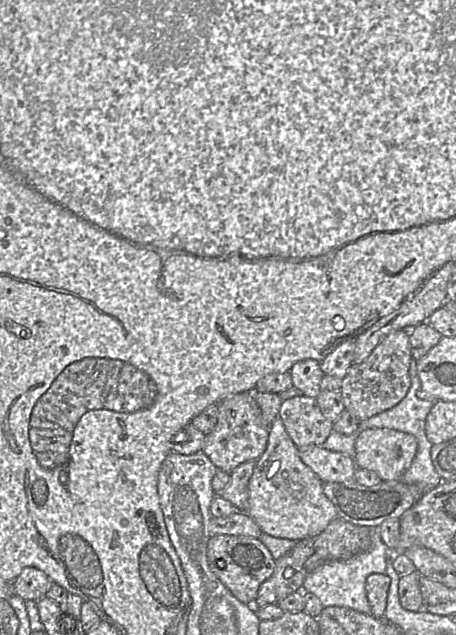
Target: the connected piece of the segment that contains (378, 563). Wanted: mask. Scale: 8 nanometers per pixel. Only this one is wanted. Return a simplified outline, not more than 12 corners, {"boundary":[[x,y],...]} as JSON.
{"boundary":[[377,529],[371,547],[309,573],[303,592],[324,607],[371,614],[370,574],[385,574],[390,548]]}

